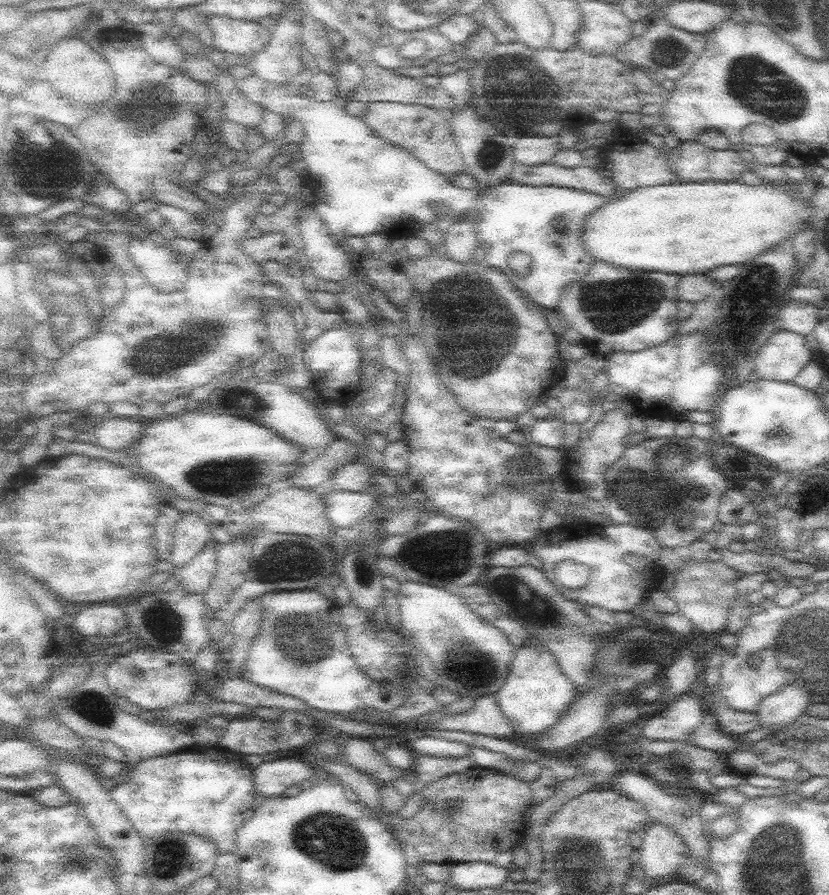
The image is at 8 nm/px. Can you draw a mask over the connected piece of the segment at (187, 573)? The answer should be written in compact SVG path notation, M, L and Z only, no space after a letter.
M213 538L198 556L172 574L192 594L205 594L217 571L217 551L221 545Z

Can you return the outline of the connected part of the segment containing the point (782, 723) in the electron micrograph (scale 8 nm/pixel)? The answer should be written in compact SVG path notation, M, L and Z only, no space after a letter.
M784 686L775 694L770 694L755 710L758 714L758 728L783 728L798 720L812 706L812 695L802 686Z

